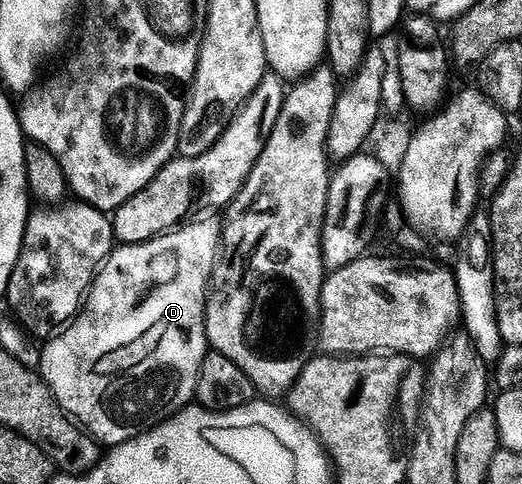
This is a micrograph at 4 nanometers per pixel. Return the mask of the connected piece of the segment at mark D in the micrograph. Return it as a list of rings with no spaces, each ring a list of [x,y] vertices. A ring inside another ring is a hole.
[[[199,220],[196,224],[191,223],[184,223],[178,230],[165,232],[161,236],[154,236],[151,240],[146,240],[140,244],[119,244],[115,247],[111,251],[111,257],[99,269],[99,275],[95,277],[95,283],[91,285],[91,291],[87,293],[86,301],[79,315],[66,328],[50,337],[44,343],[47,345],[42,345],[37,368],[42,375],[43,381],[51,387],[57,402],[64,408],[67,415],[78,421],[90,435],[99,441],[100,445],[105,446],[105,438],[117,436],[115,432],[119,432],[119,430],[111,422],[111,418],[109,418],[109,414],[105,410],[105,402],[101,402],[103,400],[103,390],[105,390],[105,380],[91,374],[91,370],[95,368],[95,364],[99,362],[101,356],[105,356],[107,352],[111,352],[111,350],[115,350],[115,348],[119,348],[123,344],[127,344],[127,440],[133,440],[136,436],[140,436],[142,432],[146,432],[147,429],[163,423],[164,420],[169,419],[169,417],[181,411],[182,408],[188,407],[195,400],[201,362],[207,357],[209,351],[207,342],[207,297],[213,273],[217,268],[217,257],[221,251],[221,224],[220,221],[215,220]]]

